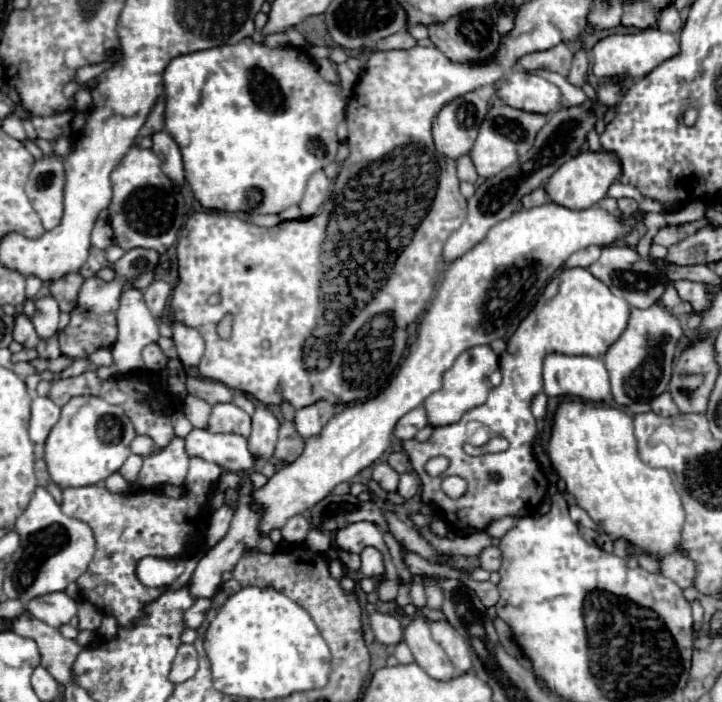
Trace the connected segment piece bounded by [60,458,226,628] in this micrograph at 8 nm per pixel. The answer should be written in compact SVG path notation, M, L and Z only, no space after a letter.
M190 458L184 494L180 498L168 498L158 490L110 494L102 486L66 488L62 492L62 512L86 522L96 538L94 560L76 580L80 596L100 608L102 614L112 614L122 628L130 628L136 620L140 620L148 604L158 600L166 588L148 588L140 584L136 564L144 556L180 558L202 542L202 528L208 518L208 498L224 472L226 470L218 464Z

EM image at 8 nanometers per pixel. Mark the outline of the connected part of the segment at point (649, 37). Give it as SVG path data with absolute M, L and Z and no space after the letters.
M648 28L636 34L616 34L600 40L592 50L592 72L598 78L628 76L630 80L640 80L648 76L658 64L680 54L680 42L674 34L662 32L658 28Z

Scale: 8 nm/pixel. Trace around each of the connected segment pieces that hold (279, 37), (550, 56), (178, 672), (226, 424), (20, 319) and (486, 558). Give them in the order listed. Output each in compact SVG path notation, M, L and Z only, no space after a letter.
M282 32L264 34L262 38L264 38L264 44L266 44L266 46L270 46L270 48L276 48L276 46L288 46L288 44L290 44L288 36L286 36L286 34L282 34Z
M558 44L550 50L544 52L532 52L520 58L520 66L524 70L548 70L548 72L558 72L564 78L570 72L570 64L572 64L574 54L570 52L570 48L566 44Z
M182 644L172 662L172 672L168 678L172 680L172 684L182 684L184 680L190 680L196 674L196 670L198 670L196 648L190 644Z
M216 404L208 420L208 432L234 432L250 436L250 416L234 404Z
M20 312L18 316L14 316L14 340L24 344L26 348L34 348L38 344L38 336L36 336L36 330L32 328L32 320Z
M488 546L488 548L484 548L484 550L478 554L478 562L480 562L480 568L484 568L484 570L488 570L488 572L498 570L500 564L502 564L498 546Z

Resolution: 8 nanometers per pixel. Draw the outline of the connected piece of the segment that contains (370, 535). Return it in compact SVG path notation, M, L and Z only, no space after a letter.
M356 522L356 524L348 524L346 528L342 528L336 534L336 544L346 550L346 552L356 552L360 554L366 546L374 546L378 548L384 558L390 562L390 554L384 542L384 536L380 532L380 528L372 522Z

